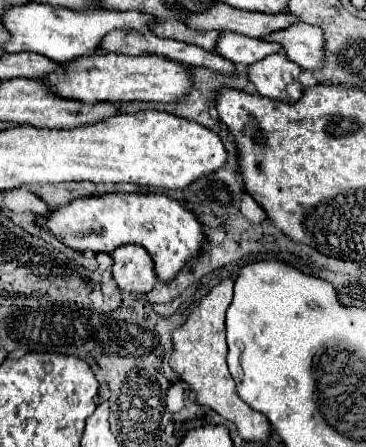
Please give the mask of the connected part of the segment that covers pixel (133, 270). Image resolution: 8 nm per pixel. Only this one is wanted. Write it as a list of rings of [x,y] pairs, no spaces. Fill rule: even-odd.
[[[121,245],[111,253],[113,277],[121,291],[149,293],[157,281],[153,259],[139,245]]]

